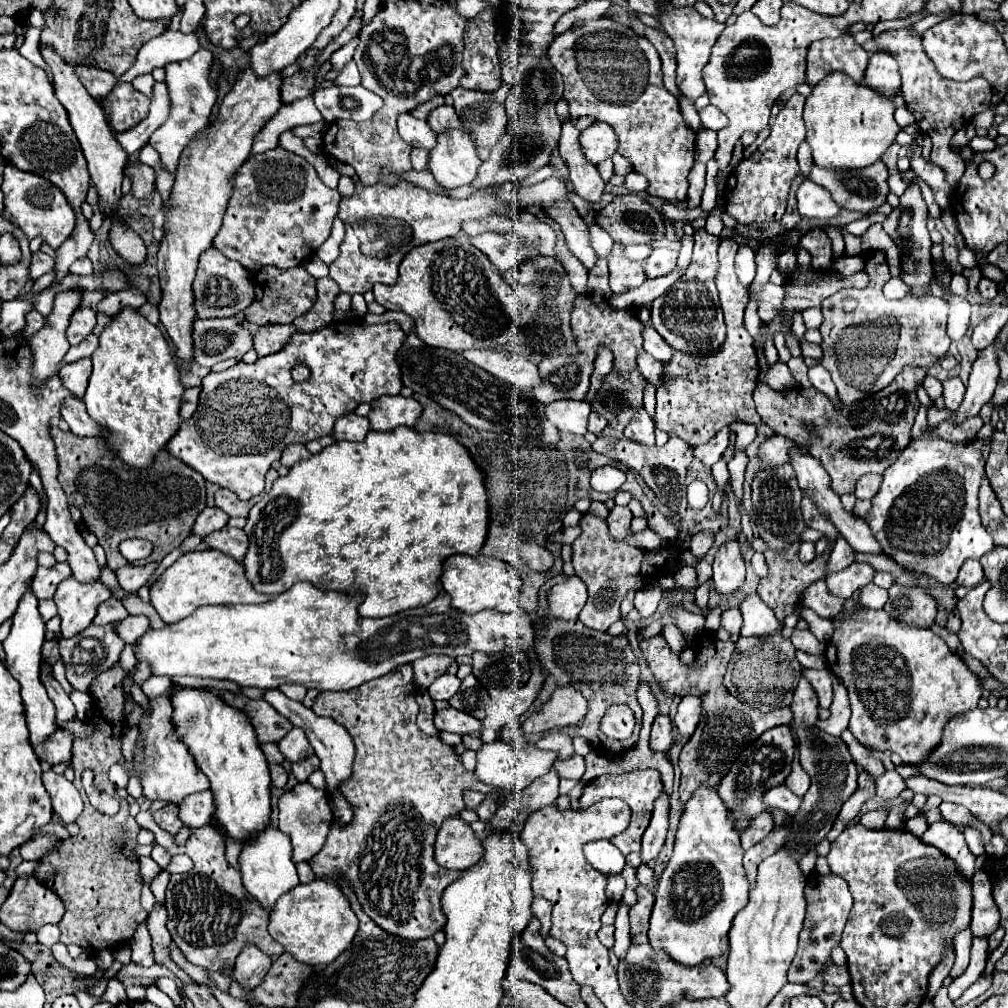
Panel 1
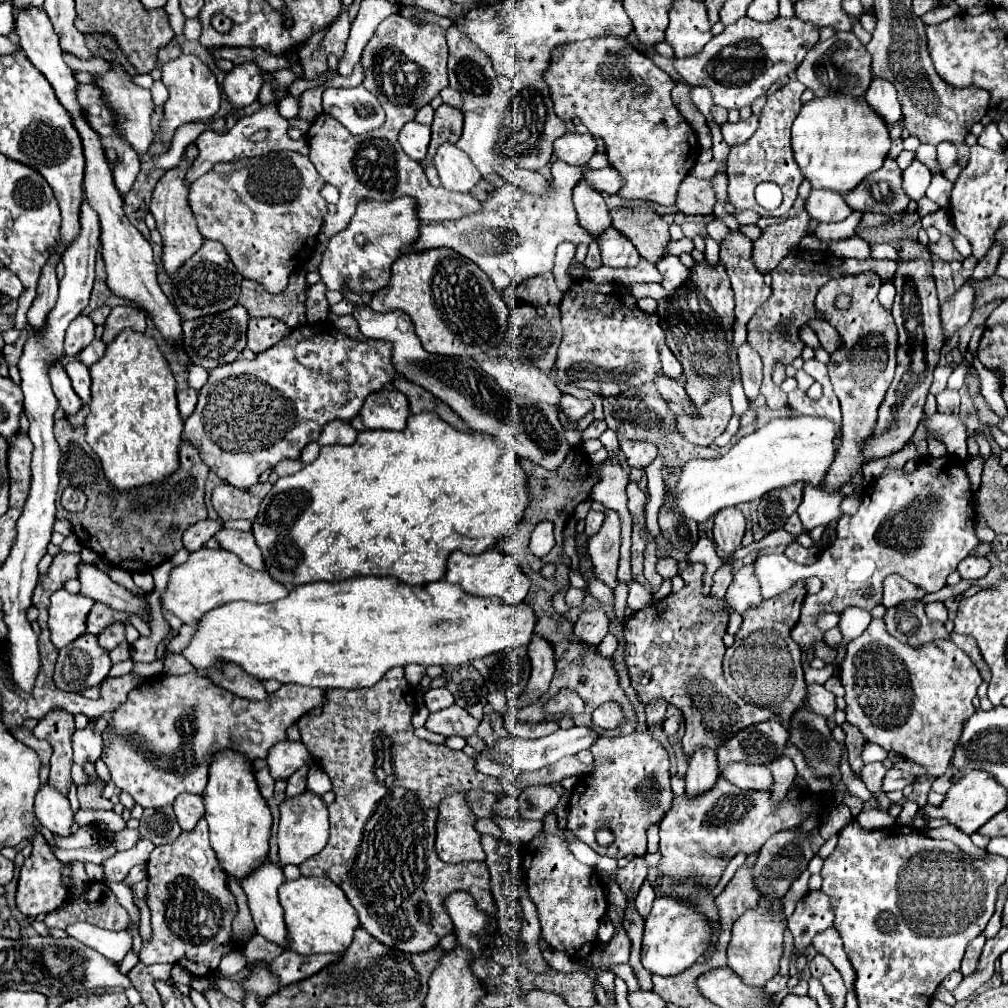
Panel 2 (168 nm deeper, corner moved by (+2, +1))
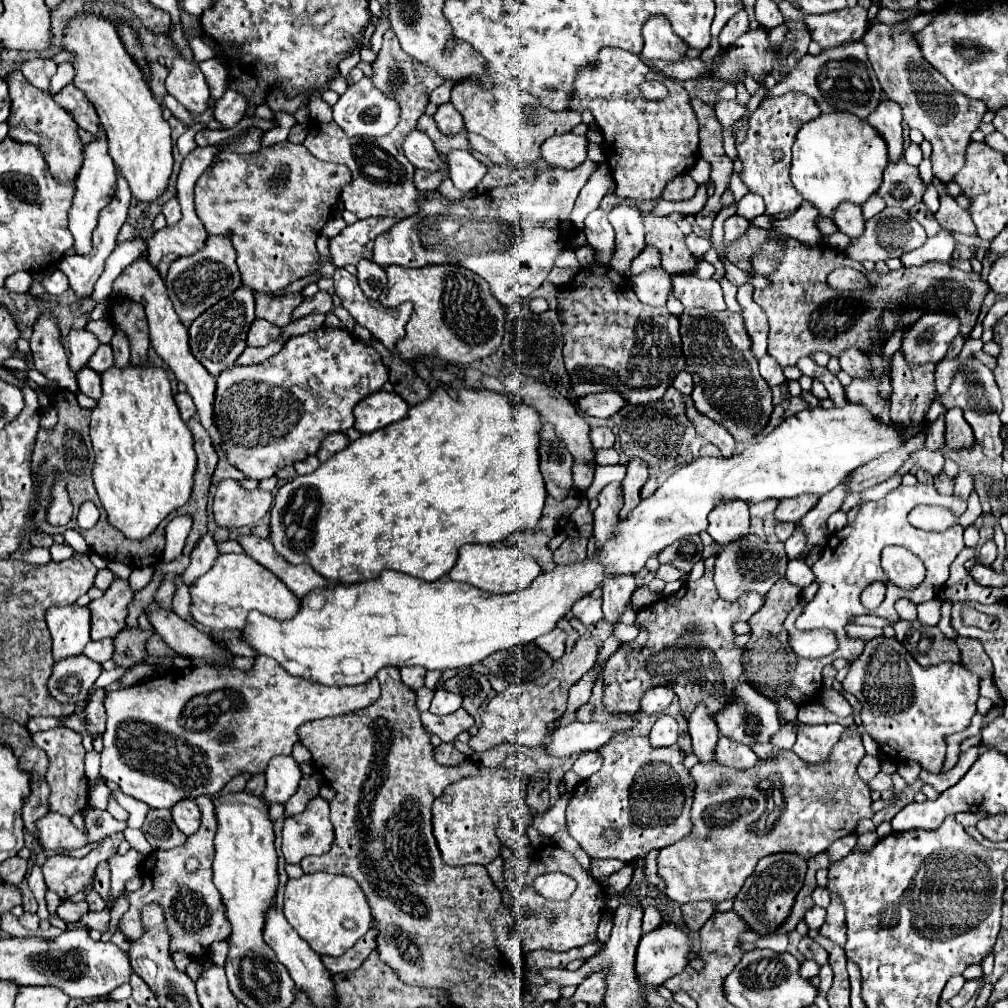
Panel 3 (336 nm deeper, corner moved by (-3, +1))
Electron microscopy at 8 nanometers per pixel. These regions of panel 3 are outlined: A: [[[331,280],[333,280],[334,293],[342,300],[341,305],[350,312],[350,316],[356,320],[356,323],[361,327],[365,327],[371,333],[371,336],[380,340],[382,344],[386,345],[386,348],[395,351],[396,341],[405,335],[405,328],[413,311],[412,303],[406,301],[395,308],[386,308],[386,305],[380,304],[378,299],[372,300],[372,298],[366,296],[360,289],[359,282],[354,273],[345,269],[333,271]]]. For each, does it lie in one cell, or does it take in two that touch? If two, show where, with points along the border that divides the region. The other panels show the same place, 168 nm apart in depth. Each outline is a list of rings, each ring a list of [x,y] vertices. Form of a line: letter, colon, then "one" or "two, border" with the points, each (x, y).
A: one

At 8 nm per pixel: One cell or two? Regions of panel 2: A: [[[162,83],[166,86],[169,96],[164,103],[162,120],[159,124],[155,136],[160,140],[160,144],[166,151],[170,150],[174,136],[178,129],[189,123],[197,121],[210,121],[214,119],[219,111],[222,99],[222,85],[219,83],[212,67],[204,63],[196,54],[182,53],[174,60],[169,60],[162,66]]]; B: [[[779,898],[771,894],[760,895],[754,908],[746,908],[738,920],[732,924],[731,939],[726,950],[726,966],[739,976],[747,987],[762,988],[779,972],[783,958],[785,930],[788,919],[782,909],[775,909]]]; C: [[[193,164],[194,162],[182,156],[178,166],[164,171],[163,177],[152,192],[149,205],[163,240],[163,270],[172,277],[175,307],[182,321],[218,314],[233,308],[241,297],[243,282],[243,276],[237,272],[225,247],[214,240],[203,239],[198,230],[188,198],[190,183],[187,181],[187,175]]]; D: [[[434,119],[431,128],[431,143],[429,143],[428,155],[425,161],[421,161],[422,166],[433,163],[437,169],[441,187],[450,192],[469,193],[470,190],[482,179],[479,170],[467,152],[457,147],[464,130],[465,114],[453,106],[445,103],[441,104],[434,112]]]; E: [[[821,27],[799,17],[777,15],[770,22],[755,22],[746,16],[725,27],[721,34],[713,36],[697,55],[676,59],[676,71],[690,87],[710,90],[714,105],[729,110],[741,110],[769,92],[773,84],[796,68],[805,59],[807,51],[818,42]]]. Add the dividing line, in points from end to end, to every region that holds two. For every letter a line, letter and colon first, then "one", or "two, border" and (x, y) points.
A: one
B: one
C: two, border (204, 239), (189, 259), (173, 277)
D: two, border (455, 144), (451, 141), (445, 141), (433, 153), (431, 157), (432, 162)
E: one

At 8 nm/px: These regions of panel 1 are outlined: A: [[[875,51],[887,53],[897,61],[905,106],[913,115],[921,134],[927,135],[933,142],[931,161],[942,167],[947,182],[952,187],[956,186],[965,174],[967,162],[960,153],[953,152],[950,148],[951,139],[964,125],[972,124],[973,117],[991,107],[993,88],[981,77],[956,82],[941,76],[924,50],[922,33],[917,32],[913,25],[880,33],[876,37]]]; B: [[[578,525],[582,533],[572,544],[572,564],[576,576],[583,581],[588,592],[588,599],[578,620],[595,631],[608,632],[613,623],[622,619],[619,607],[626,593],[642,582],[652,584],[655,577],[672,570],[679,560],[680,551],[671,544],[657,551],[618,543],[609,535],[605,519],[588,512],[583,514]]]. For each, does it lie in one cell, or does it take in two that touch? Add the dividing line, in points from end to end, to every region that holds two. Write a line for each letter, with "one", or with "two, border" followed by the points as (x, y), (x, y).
A: one
B: one

